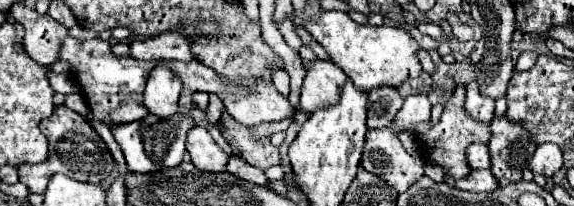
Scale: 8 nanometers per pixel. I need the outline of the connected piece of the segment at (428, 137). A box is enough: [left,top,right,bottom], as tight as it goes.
[407,83,491,179]

